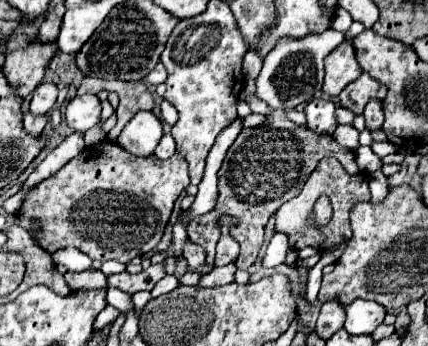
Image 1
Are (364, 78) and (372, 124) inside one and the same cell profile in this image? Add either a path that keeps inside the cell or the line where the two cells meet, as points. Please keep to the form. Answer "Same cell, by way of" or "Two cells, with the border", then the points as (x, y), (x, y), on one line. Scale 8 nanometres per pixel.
Two cells, with the border (363, 114), (366, 104), (371, 99), (380, 99), (381, 101), (383, 101)

